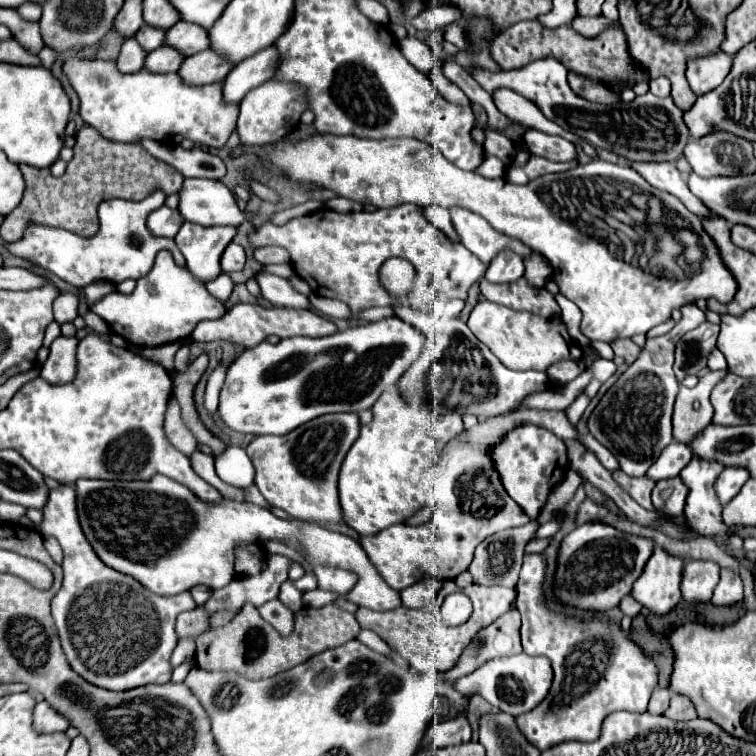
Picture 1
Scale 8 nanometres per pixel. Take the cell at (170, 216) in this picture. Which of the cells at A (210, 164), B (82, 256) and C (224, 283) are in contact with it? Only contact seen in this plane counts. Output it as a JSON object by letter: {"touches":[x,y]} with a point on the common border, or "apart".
{"A":"apart","B":{"touches":[152,233]},"C":"apart"}

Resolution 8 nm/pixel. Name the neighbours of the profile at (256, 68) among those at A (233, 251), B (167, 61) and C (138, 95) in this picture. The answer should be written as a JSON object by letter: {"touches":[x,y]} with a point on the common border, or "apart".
{"A":"apart","B":"apart","C":{"touches":[223,98]}}

